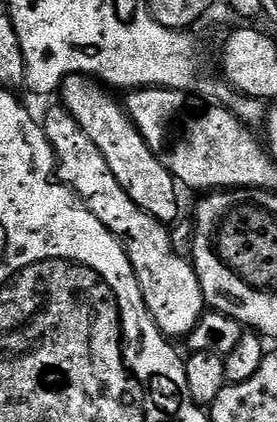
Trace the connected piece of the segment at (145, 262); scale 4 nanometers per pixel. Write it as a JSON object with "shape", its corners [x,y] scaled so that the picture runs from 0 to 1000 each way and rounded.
{"shape":[[[195,249],[155,280],[162,320],[191,346],[199,415],[217,431],[274,453],[289,472],[386,533],[386,543],[433,566],[458,609],[495,649],[502,685],[516,694],[516,713],[581,782],[585,794],[679,799],[690,780],[718,770],[729,746],[747,735],[740,697],[693,621],[671,607],[639,604],[617,581],[614,540],[578,528],[560,514],[534,509],[415,429],[415,410],[386,400],[386,382],[372,382],[372,363],[343,353],[343,334],[314,325],[285,306],[271,284],[235,265],[235,256]]]}

